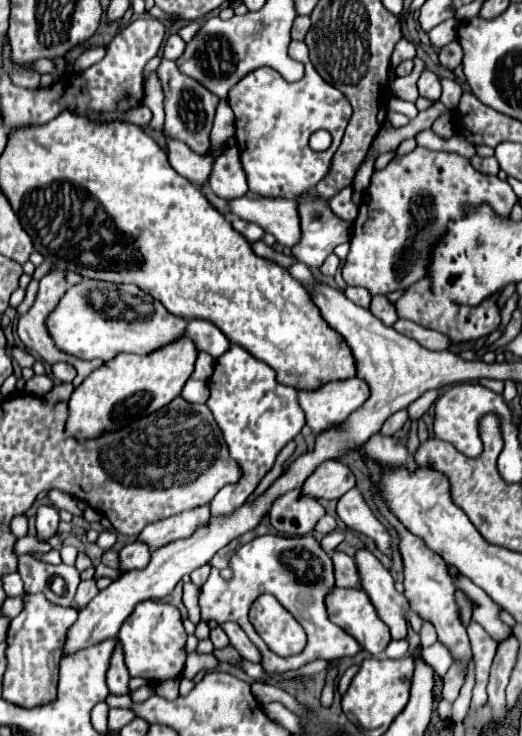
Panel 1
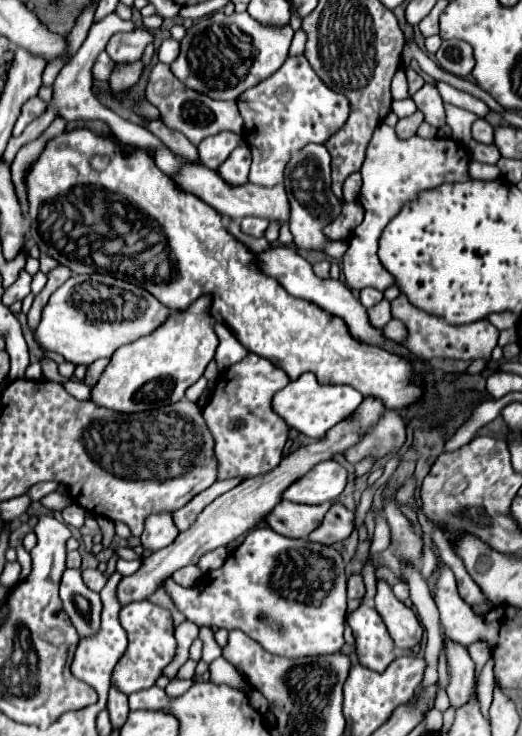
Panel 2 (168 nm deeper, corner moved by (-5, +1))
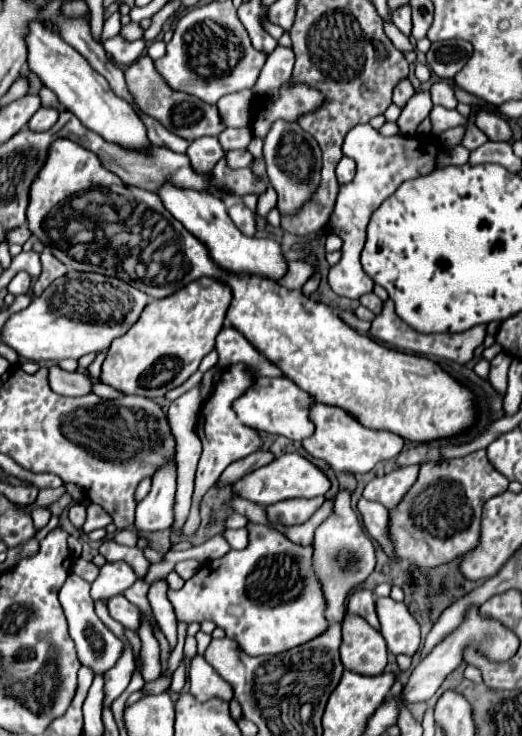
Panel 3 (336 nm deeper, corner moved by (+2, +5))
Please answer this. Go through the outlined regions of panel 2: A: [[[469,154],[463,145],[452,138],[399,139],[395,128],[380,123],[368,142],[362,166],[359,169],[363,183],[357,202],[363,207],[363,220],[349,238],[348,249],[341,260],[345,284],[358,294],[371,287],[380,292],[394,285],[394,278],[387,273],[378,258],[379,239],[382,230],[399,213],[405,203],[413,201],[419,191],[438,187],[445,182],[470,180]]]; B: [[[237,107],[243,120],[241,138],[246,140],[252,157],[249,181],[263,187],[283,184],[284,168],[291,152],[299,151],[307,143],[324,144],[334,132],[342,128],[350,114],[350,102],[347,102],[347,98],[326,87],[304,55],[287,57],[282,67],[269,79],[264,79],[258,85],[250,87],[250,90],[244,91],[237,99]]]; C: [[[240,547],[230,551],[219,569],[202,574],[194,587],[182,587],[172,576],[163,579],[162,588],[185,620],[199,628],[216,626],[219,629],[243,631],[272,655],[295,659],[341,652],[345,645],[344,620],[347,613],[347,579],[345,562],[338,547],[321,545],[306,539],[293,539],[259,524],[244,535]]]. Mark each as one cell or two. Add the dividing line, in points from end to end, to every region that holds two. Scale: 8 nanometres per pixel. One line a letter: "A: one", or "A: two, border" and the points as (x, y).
A: one
B: one
C: one

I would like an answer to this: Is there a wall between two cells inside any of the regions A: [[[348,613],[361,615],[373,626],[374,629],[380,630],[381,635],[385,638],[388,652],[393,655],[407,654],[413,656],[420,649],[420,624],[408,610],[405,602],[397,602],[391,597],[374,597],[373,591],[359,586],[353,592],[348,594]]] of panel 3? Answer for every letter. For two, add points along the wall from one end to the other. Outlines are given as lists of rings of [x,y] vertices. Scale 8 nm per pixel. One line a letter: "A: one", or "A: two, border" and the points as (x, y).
A: two, border (376, 598), (374, 601), (375, 613), (380, 629)

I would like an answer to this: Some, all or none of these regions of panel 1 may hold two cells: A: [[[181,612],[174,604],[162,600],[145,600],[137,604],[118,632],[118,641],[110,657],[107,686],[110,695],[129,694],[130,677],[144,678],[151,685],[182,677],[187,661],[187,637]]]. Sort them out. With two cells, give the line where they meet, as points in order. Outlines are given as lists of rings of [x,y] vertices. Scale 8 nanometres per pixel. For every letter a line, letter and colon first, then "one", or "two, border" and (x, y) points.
A: two, border (118, 640), (122, 646), (123, 661), (130, 676)

